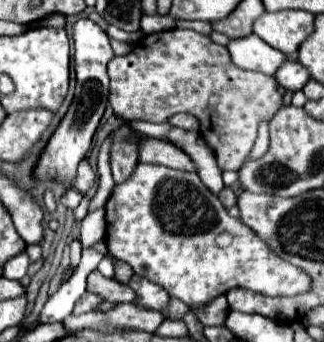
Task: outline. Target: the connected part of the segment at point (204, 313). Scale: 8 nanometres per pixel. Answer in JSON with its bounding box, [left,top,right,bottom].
[190,296,228,326]

